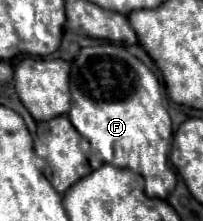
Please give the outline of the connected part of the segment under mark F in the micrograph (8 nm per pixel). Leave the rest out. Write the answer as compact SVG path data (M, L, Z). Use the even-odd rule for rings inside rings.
M102 43L84 47L72 61L70 93L72 109L68 117L90 143L88 161L92 169L98 169L102 163L132 169L144 177L148 197L166 199L176 185L176 175L168 163L172 121L156 75L122 45Z

